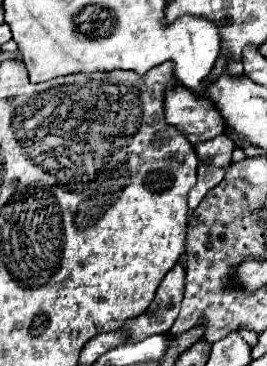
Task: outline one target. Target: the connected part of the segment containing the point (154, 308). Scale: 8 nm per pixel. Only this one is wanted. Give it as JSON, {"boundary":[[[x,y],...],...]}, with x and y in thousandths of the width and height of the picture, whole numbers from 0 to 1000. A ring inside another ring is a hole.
{"boundary":[[[663,719],[625,746],[610,773],[596,779],[588,806],[581,806],[573,828],[558,833],[551,855],[476,877],[476,888],[461,893],[461,904],[476,910],[483,937],[536,932],[558,915],[625,910],[640,899],[640,888],[655,883],[655,872],[670,861],[678,822],[685,822],[685,762],[693,762],[685,724]]]}

